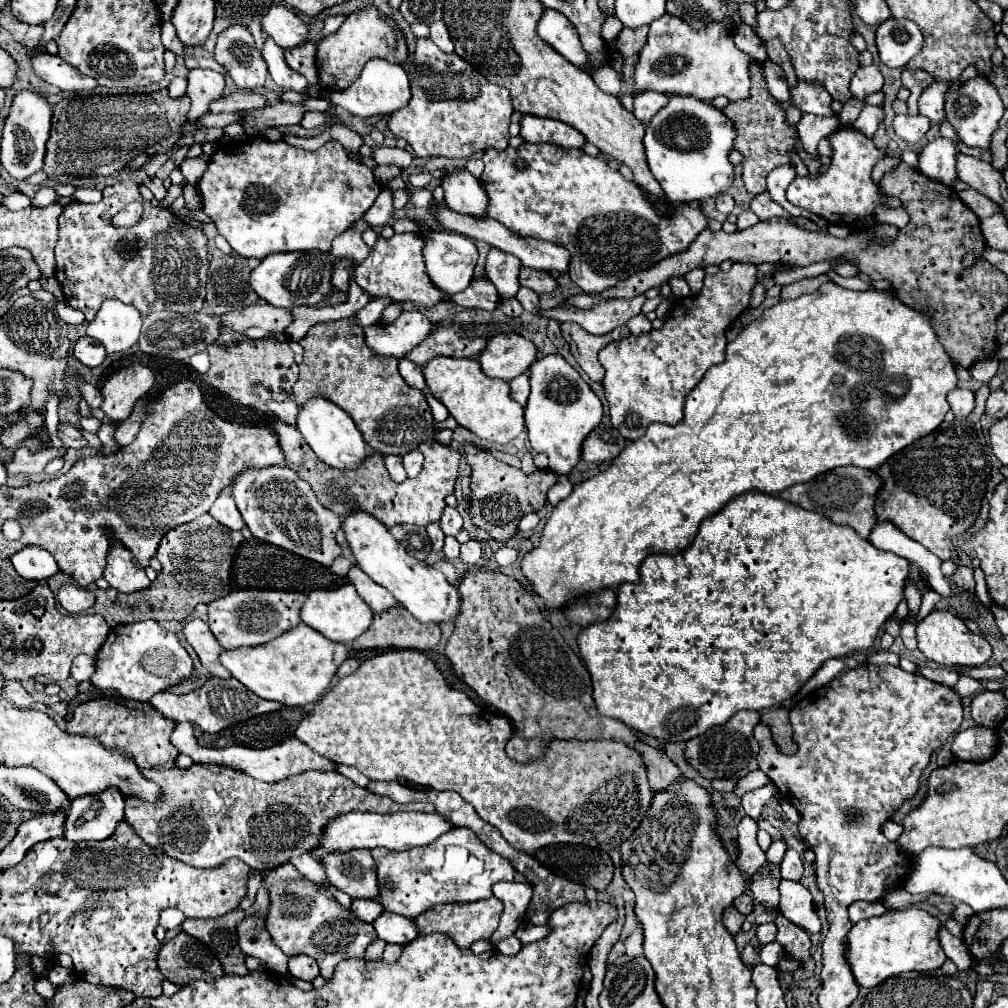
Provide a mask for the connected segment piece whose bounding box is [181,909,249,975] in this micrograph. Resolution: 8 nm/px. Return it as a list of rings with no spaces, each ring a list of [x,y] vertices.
[[[235,909],[223,917],[217,919],[185,919],[183,931],[191,933],[195,939],[203,941],[213,953],[217,953],[217,959],[221,961],[225,973],[249,973],[245,967],[245,955],[237,945],[235,935],[235,923],[245,917],[245,911]]]

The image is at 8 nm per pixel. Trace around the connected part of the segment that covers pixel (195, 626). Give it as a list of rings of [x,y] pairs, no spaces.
[[[201,619],[187,621],[187,627],[183,627],[183,635],[187,643],[197,651],[203,667],[219,679],[231,679],[231,673],[219,663],[219,655],[225,651],[219,641],[211,635],[211,629]]]

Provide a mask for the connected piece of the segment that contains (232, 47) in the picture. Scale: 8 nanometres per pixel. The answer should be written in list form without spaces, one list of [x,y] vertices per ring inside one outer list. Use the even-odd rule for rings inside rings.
[[[243,25],[227,27],[215,45],[215,59],[223,65],[239,89],[265,85],[265,61],[255,47],[255,39]]]

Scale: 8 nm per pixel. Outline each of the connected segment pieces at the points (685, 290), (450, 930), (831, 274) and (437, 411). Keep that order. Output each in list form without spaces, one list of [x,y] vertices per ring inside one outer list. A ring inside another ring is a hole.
[[[683,277],[669,279],[669,285],[671,285],[671,291],[675,297],[687,297],[689,295],[689,287],[687,287],[687,281]]]
[[[487,899],[487,901],[475,901],[475,903],[455,903],[455,905],[441,905],[439,909],[429,909],[423,915],[415,917],[413,923],[421,935],[431,935],[431,933],[445,933],[451,939],[455,939],[455,945],[459,949],[469,949],[473,941],[477,939],[489,939],[491,933],[499,925],[503,905],[499,899]]]
[[[830,270],[827,273],[827,276],[836,284],[845,287],[851,290],[866,291],[867,289],[875,289],[870,284],[867,283],[858,277],[841,277],[834,270]]]
[[[427,393],[427,403],[429,403],[429,407],[431,407],[431,411],[433,411],[433,419],[439,423],[439,421],[445,421],[447,417],[449,417],[449,411],[447,411],[447,407],[439,401],[439,399],[435,399],[431,393]]]

